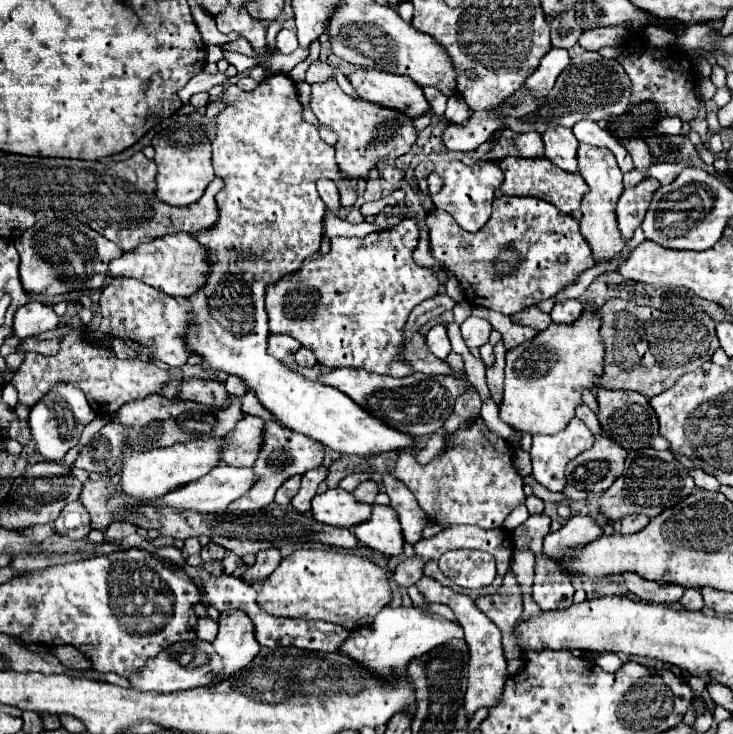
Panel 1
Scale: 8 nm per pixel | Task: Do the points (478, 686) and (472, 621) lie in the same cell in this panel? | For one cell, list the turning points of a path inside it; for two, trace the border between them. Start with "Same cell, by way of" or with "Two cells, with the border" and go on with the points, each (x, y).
Same cell, by way of (475, 651)

